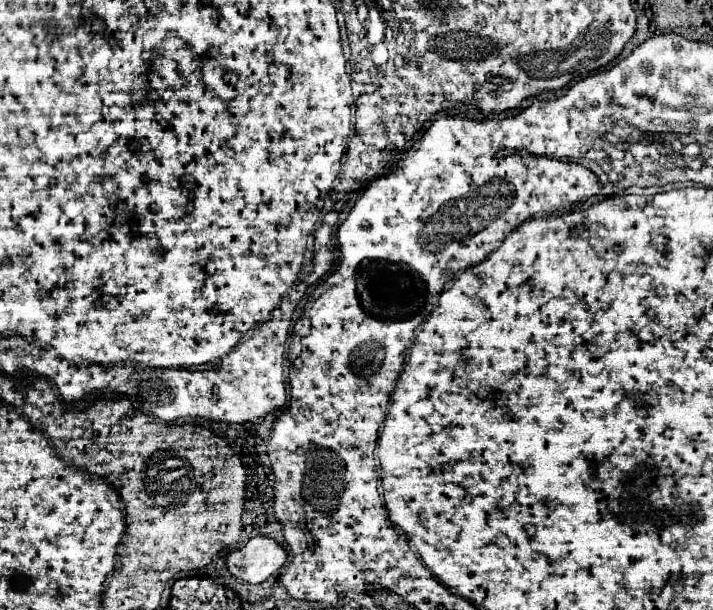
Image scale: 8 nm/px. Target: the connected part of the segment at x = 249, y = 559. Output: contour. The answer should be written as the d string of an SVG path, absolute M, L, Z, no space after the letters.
M251 538L243 548L229 552L227 568L231 576L247 584L261 584L287 560L287 552L271 538Z

